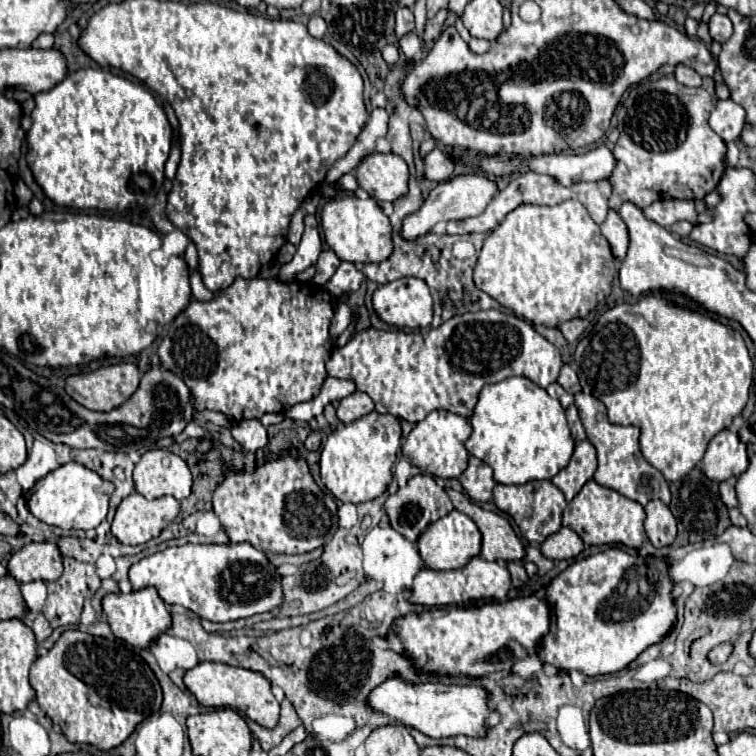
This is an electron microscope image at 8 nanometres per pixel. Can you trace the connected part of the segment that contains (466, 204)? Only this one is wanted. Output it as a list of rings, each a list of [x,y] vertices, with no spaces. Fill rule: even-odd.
[[[473,173],[473,175],[459,175],[447,183],[439,183],[429,199],[425,201],[425,205],[417,211],[411,213],[403,219],[403,227],[401,227],[401,237],[405,241],[417,241],[419,237],[427,235],[439,221],[461,221],[467,217],[475,217],[479,213],[485,211],[485,207],[489,205],[489,201],[495,197],[497,187],[493,181],[489,181],[485,175],[481,173]]]

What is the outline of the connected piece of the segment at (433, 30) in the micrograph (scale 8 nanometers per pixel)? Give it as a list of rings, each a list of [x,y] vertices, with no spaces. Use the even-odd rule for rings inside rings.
[[[441,9],[433,19],[427,19],[423,41],[435,41],[435,39],[439,39],[439,35],[443,31],[443,25],[445,25],[445,19],[447,19],[447,9]]]

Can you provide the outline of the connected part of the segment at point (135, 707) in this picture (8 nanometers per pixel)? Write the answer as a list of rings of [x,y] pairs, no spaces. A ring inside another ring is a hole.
[[[79,629],[65,631],[47,655],[37,657],[31,667],[29,679],[31,687],[37,693],[35,699],[39,707],[47,713],[47,717],[51,717],[53,723],[61,727],[61,731],[71,743],[89,743],[103,751],[121,745],[143,719],[151,717],[161,709],[163,701],[163,691],[155,673],[131,645],[123,641],[107,641]]]

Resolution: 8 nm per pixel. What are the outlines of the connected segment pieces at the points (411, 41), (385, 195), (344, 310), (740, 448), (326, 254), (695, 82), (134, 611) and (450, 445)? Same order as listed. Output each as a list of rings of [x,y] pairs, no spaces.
[[[409,33],[405,37],[399,39],[399,45],[401,45],[401,51],[409,57],[409,59],[417,59],[421,55],[421,39],[417,33]]]
[[[371,153],[355,167],[355,179],[377,201],[395,201],[407,191],[409,171],[395,153]]]
[[[339,303],[337,309],[335,309],[335,317],[333,317],[333,323],[331,323],[331,341],[337,343],[337,337],[349,327],[353,315],[351,315],[351,307],[347,303]]]
[[[725,429],[717,433],[703,457],[703,473],[711,481],[725,481],[729,477],[739,477],[749,465],[747,449],[737,439],[737,433]]]
[[[323,251],[323,253],[319,255],[317,273],[315,273],[313,281],[315,281],[317,285],[325,285],[325,283],[331,279],[331,275],[337,271],[339,263],[341,263],[341,261],[339,261],[339,257],[337,257],[333,251]]]
[[[677,65],[675,67],[675,77],[679,83],[687,85],[687,87],[701,87],[701,77],[687,65]]]
[[[145,587],[139,591],[131,591],[131,593],[109,593],[103,597],[103,613],[107,617],[107,623],[111,625],[111,631],[117,639],[123,639],[127,643],[131,643],[133,647],[149,647],[149,643],[153,639],[157,639],[157,635],[161,631],[165,631],[171,623],[171,615],[169,609],[165,607],[165,603],[161,601],[161,597],[157,595],[157,591],[153,587]]]
[[[439,409],[439,411],[429,413],[423,421],[419,421],[415,425],[415,429],[405,439],[403,457],[411,465],[419,467],[421,471],[427,471],[429,475],[435,475],[435,477],[441,477],[441,479],[459,477],[467,469],[467,461],[469,461],[469,453],[463,445],[463,441],[467,441],[469,435],[471,435],[469,419]]]

